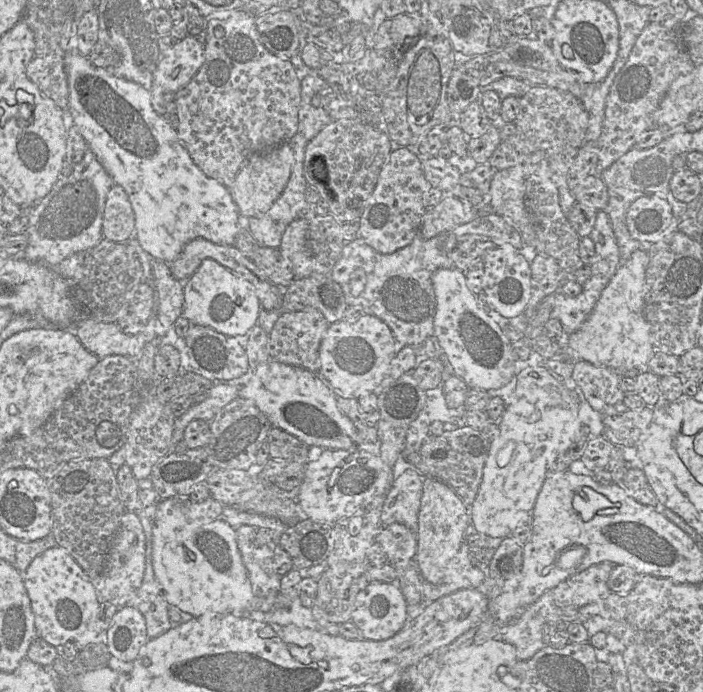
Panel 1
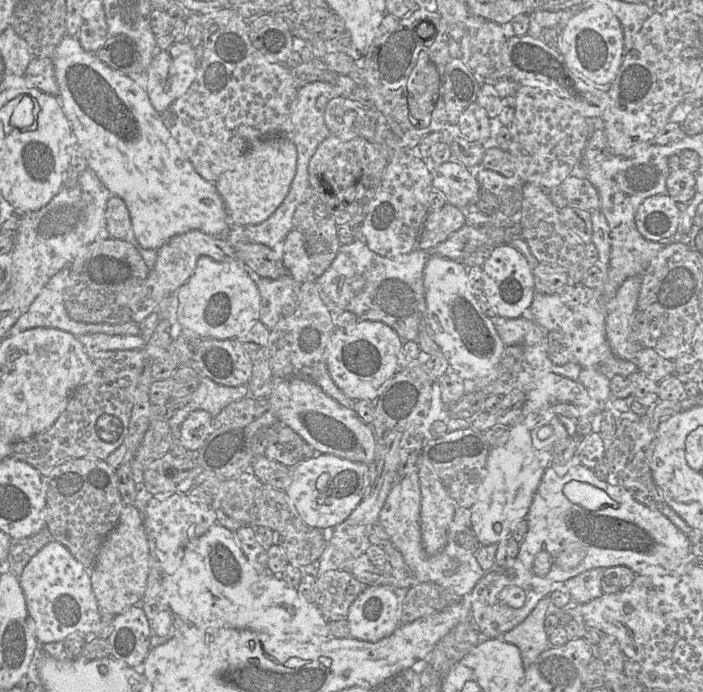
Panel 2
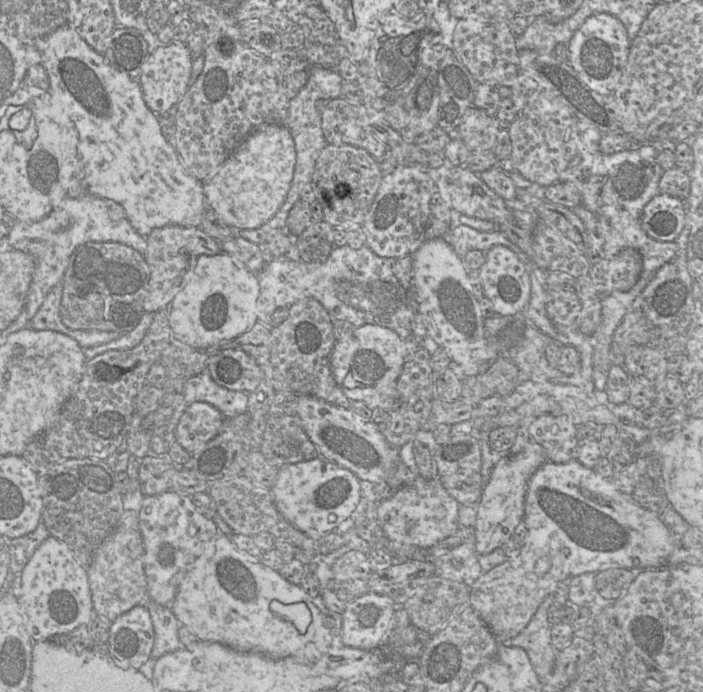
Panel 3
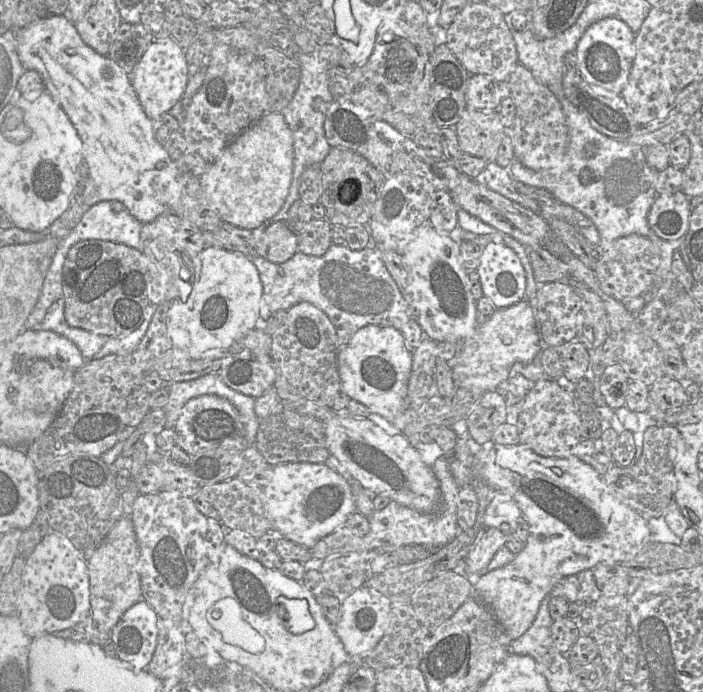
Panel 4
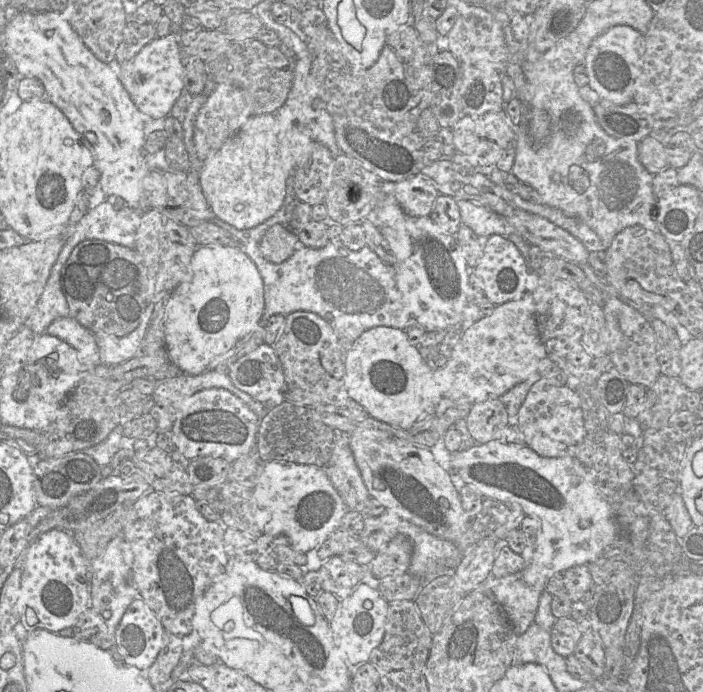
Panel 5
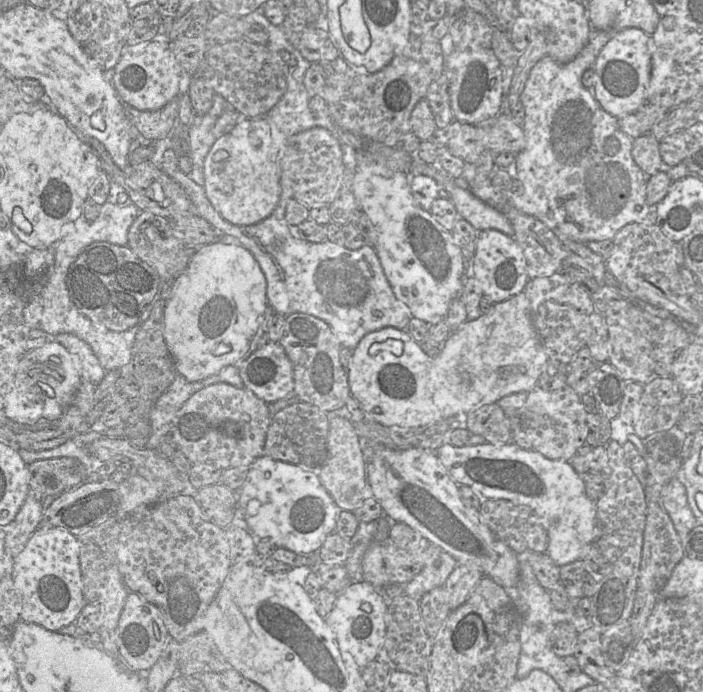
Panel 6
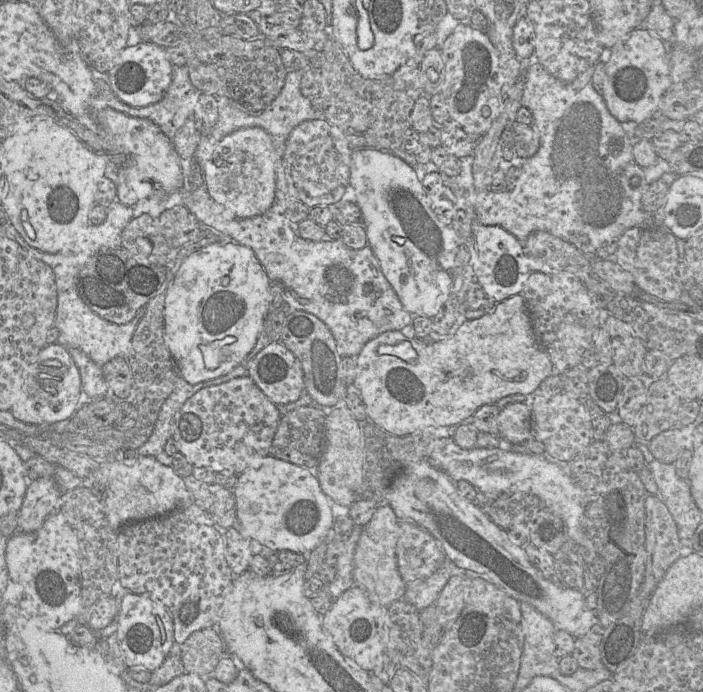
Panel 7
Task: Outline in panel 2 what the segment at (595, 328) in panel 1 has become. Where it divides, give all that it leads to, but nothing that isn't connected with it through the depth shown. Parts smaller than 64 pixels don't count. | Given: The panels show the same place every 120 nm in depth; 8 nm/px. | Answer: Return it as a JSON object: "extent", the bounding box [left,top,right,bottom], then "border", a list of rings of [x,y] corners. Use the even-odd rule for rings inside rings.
{"extent":[606,274,641,360],"border":[[[641,274],[631,276],[620,285],[614,298],[606,303],[606,338],[613,353],[625,360],[634,360],[640,348],[632,333],[640,287]]]}

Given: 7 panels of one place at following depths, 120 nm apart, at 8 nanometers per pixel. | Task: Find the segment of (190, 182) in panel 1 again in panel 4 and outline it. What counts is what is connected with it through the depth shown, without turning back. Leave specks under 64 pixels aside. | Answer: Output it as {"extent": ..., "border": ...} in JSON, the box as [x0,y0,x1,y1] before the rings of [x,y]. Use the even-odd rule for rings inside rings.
{"extent":[16,15,188,224],"border":[[[63,15],[51,16],[42,19],[16,33],[16,46],[19,58],[26,70],[36,70],[43,77],[46,91],[51,95],[51,97],[60,105],[60,107],[65,111],[68,118],[72,122],[73,126],[76,128],[79,137],[83,144],[83,158],[86,160],[89,166],[89,178],[84,187],[84,192],[81,198],[79,198],[76,203],[83,204],[87,206],[93,206],[95,203],[101,201],[114,201],[118,200],[125,205],[125,209],[134,216],[142,224],[153,221],[158,216],[166,213],[168,211],[165,205],[165,189],[168,184],[176,178],[180,172],[188,172],[187,169],[182,169],[178,167],[169,157],[164,146],[157,142],[154,135],[154,122],[146,115],[137,94],[132,86],[130,76],[128,76],[125,71],[120,68],[112,59],[108,56],[103,56],[93,50],[91,47],[86,45],[81,39],[75,23],[69,21]],[[70,48],[74,50],[74,54],[68,54],[66,50]]]}

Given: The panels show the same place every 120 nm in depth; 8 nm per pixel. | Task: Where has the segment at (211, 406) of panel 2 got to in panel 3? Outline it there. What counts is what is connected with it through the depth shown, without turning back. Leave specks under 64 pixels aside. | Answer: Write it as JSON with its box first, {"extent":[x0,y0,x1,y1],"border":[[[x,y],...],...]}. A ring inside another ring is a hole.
{"extent":[167,371,248,431],"border":[[[204,371],[185,381],[183,395],[179,403],[173,406],[173,415],[167,424],[171,430],[175,431],[182,414],[194,402],[206,402],[214,406],[225,418],[248,411],[248,393],[220,386]]]}

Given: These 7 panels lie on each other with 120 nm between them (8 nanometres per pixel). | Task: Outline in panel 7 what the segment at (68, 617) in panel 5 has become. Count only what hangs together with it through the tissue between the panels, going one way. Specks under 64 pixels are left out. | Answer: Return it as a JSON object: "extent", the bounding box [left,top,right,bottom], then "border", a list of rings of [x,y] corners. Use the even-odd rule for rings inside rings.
{"extent":[6,511,80,631],"border":[[[54,511],[43,522],[42,526],[37,530],[29,533],[17,531],[13,536],[7,539],[6,545],[6,565],[8,569],[9,579],[15,584],[16,596],[19,600],[18,607],[29,617],[39,628],[46,631],[57,631],[64,623],[69,620],[76,619],[78,609],[80,607],[80,549],[76,531],[71,527],[65,518]]]}

